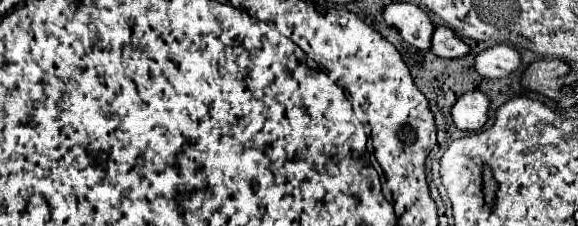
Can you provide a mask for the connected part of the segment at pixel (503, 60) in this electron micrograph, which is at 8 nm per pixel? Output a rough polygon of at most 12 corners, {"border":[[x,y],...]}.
{"border":[[495,45],[475,59],[477,73],[501,79],[517,71],[521,55]]}

